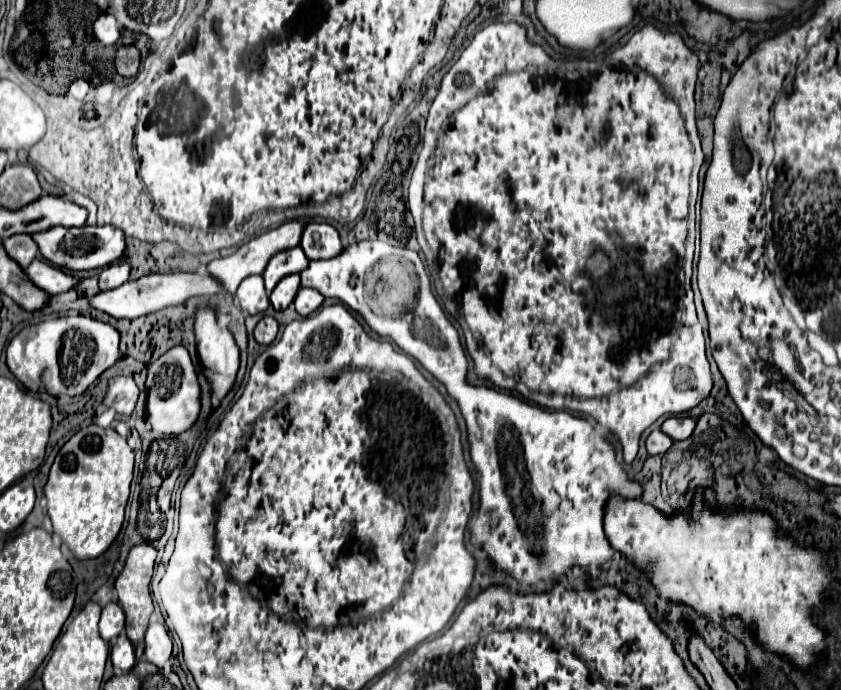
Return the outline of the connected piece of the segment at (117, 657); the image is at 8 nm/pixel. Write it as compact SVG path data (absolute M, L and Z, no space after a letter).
M124 632L114 640L110 660L112 660L114 668L120 668L122 672L130 672L134 668L134 664L136 664L134 646L132 646L132 642L128 640L128 636Z

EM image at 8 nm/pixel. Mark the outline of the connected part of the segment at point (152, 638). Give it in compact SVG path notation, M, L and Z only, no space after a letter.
M152 622L146 632L144 658L150 664L156 664L158 668L162 668L164 662L170 660L170 654L172 654L172 638L170 638L166 626L160 622Z

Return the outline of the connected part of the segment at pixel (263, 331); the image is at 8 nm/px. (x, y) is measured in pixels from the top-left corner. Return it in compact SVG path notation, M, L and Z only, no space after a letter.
M264 316L264 318L256 324L256 328L254 328L254 338L256 338L256 342L258 342L258 344L264 344L264 346L272 344L274 338L276 338L276 334L278 334L278 322L276 322L276 318L272 318L272 316Z

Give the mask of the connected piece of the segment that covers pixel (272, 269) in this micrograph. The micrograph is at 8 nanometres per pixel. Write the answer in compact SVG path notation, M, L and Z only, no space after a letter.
M300 246L274 254L262 274L262 278L266 282L266 292L272 292L272 288L278 284L278 280L282 280L284 276L302 272L306 266L308 266L308 258Z

